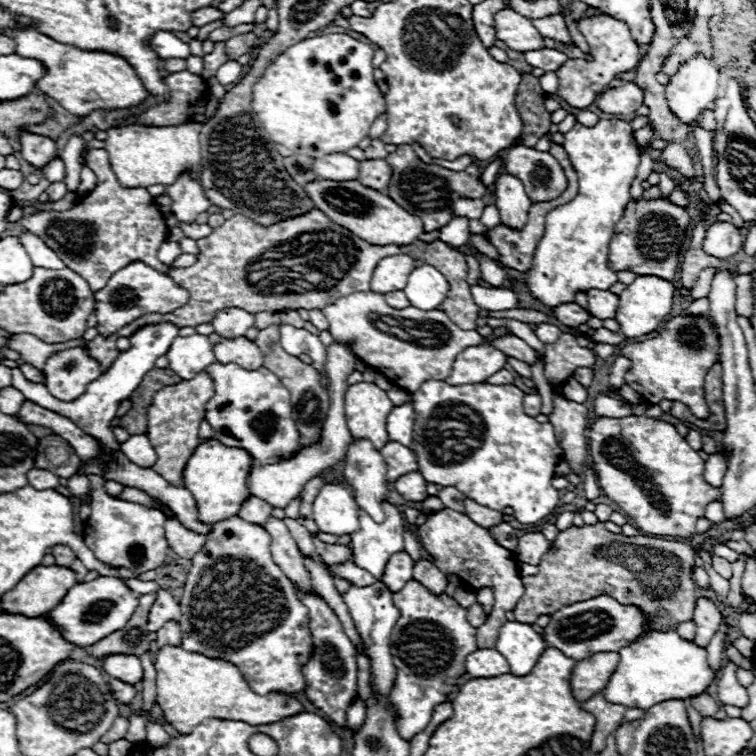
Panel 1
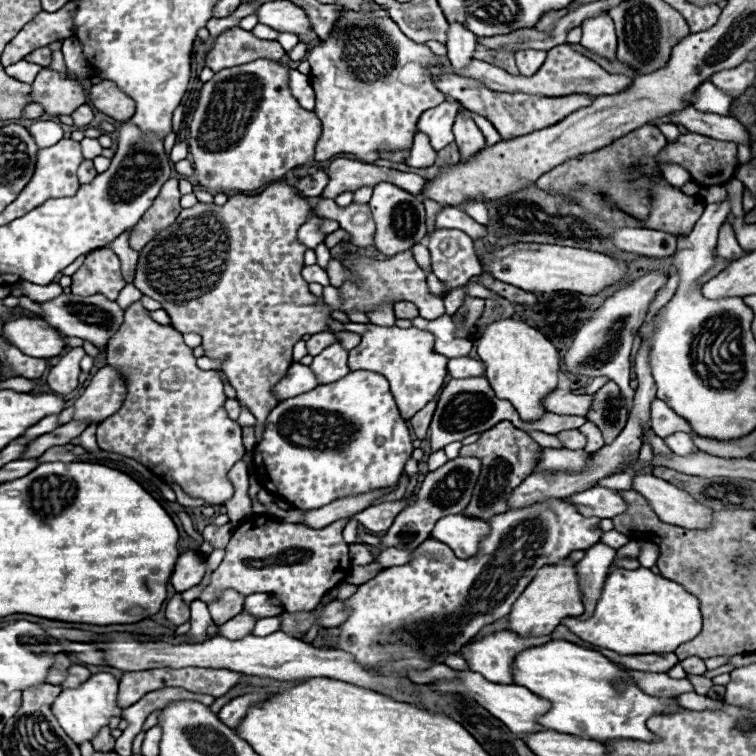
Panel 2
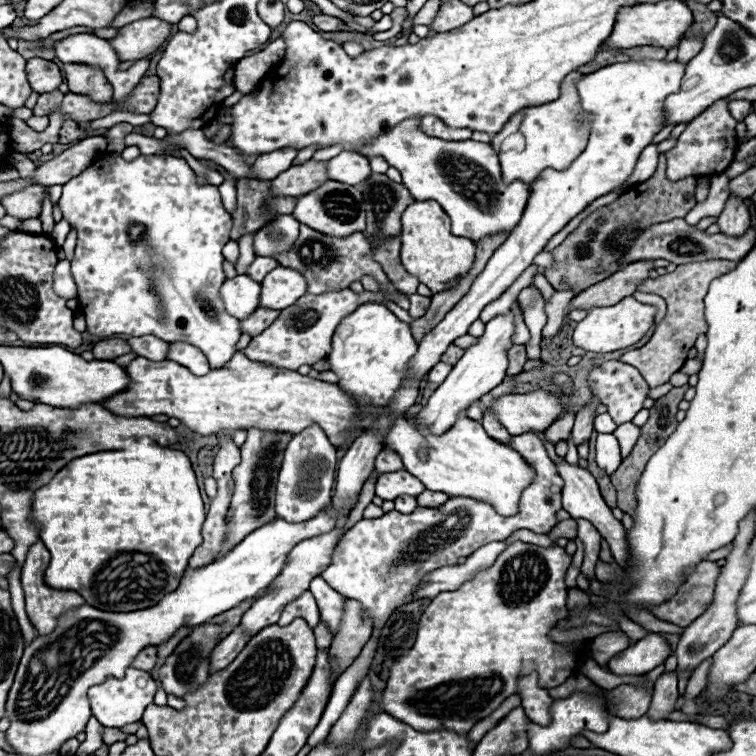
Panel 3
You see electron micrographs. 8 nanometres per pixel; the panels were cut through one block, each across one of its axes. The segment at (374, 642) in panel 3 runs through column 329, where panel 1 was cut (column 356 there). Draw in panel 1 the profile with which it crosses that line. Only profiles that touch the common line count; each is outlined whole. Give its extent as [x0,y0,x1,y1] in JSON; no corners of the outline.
[348,698,366,734]

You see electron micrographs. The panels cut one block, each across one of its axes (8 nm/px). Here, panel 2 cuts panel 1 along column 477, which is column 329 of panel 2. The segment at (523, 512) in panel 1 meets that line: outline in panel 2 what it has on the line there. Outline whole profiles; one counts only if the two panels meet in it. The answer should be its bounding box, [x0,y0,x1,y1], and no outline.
[256,370,412,510]

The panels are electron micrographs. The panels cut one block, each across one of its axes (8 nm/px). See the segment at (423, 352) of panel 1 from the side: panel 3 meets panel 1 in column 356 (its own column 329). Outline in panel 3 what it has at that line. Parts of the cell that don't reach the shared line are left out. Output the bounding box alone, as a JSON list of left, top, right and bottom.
[242,288,413,370]

